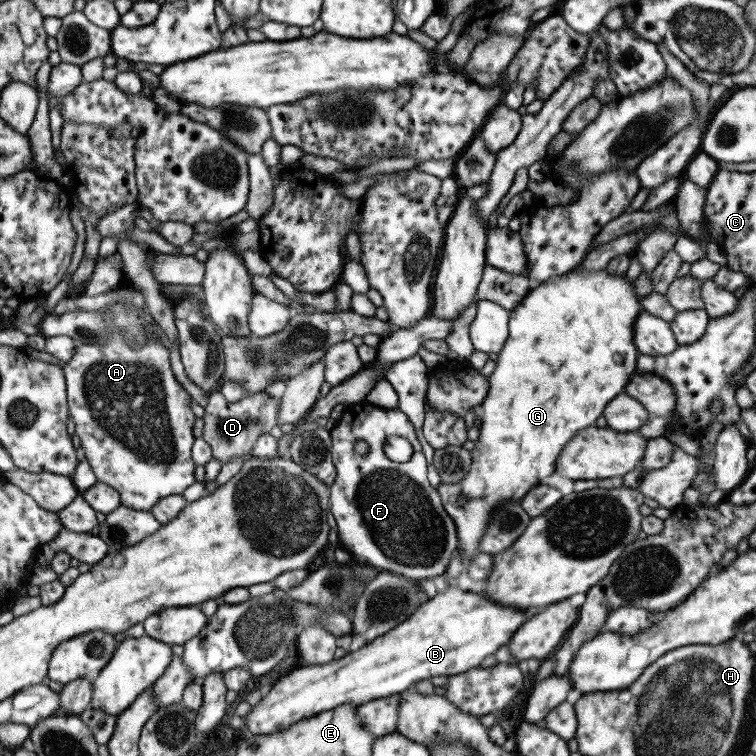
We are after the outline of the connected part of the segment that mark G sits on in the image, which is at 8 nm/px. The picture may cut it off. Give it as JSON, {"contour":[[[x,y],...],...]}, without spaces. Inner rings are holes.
{"contour":[[[605,269],[599,271],[567,271],[565,274],[556,278],[545,281],[544,284],[538,285],[536,288],[528,289],[527,293],[517,306],[510,310],[508,316],[508,337],[507,341],[501,347],[501,351],[497,354],[496,368],[494,372],[487,377],[489,386],[487,395],[483,398],[481,407],[481,417],[478,420],[477,427],[479,430],[478,439],[473,442],[475,446],[469,451],[471,464],[467,470],[463,481],[456,484],[440,483],[435,489],[439,495],[441,504],[445,512],[455,525],[455,534],[457,538],[457,551],[463,555],[464,564],[469,563],[469,559],[477,554],[477,541],[487,527],[489,515],[495,507],[503,501],[520,502],[521,497],[525,495],[533,486],[539,484],[543,477],[547,477],[554,472],[555,466],[553,462],[557,459],[557,454],[563,448],[563,445],[577,433],[577,431],[594,425],[595,420],[602,415],[602,411],[608,402],[615,398],[616,394],[623,391],[631,376],[636,372],[637,350],[633,343],[633,322],[637,318],[637,314],[642,311],[640,299],[633,292],[633,283],[625,279],[625,274],[609,275]]]}

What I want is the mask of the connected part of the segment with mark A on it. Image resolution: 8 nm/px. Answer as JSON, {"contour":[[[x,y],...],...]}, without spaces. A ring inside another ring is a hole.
{"contour":[[[145,322],[141,330],[144,332],[141,347],[129,347],[119,330],[111,330],[105,343],[75,347],[73,357],[61,368],[68,414],[75,423],[74,432],[96,481],[111,486],[119,494],[121,506],[143,511],[148,511],[161,498],[182,495],[196,482],[193,474],[195,464],[190,455],[194,441],[190,398],[172,376],[167,347],[155,332],[149,330],[149,325],[155,324]]]}

